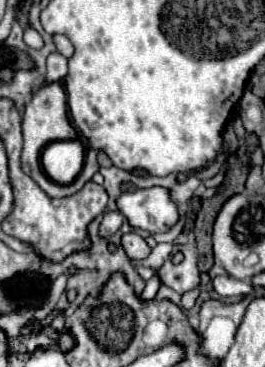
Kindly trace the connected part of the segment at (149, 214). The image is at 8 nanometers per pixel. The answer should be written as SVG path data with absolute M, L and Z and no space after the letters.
M162 187L126 191L118 197L116 207L134 229L148 231L150 235L166 233L180 219L176 203L168 201Z

